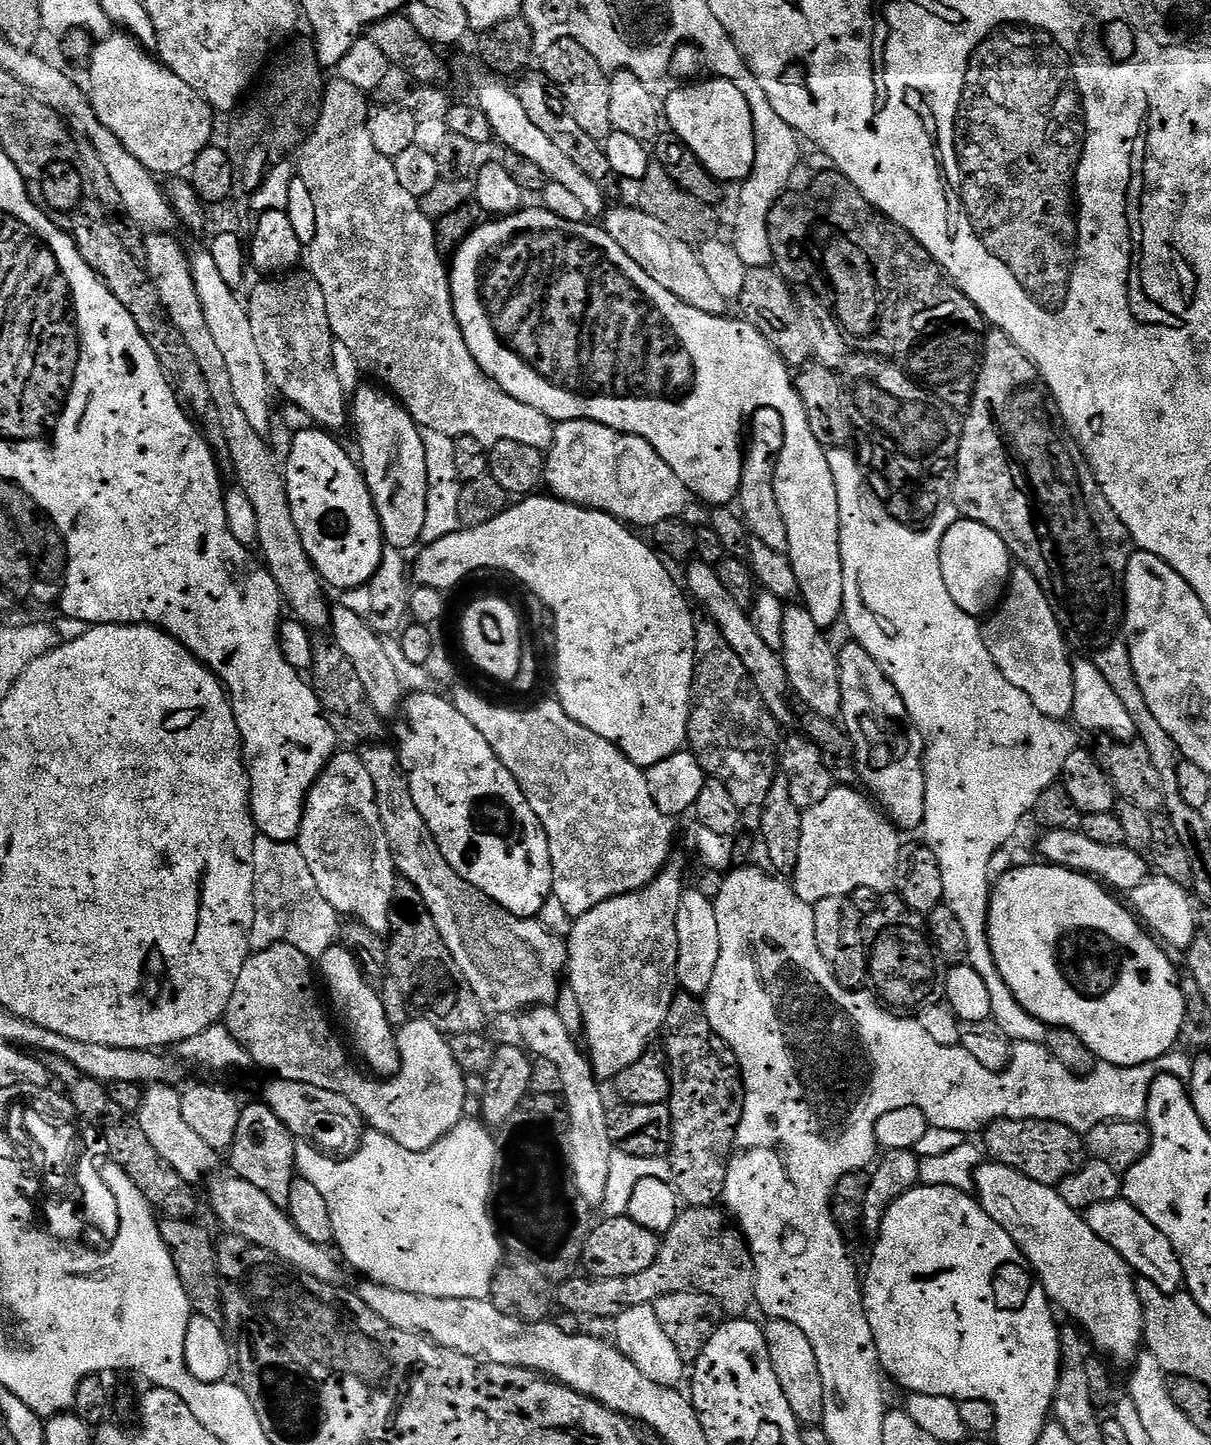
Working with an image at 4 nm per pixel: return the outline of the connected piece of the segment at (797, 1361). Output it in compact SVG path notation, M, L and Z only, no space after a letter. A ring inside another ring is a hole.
M769 1319L767 1323L763 1325L763 1330L770 1350L770 1362L774 1366L774 1374L778 1374L778 1386L782 1386L786 1402L790 1402L790 1410L794 1410L801 1425L819 1425L824 1419L824 1391L822 1374L818 1374L818 1358L814 1358L810 1338L806 1338L806 1334L802 1334L802 1330L798 1330L792 1322Z

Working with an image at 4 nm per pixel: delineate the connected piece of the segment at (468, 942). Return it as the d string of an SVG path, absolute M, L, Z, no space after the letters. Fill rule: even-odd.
M372 742L359 749L358 755L362 766L366 766L370 774L370 782L374 782L374 794L378 802L378 814L382 814L382 826L386 830L386 838L390 842L392 857L396 860L396 871L407 883L412 885L418 894L422 894L422 902L434 918L434 926L438 926L438 934L442 934L442 942L450 950L458 970L470 982L470 990L482 1002L485 1013L496 1016L519 1014L530 1008L555 1005L562 987L562 977L568 963L568 950L565 941L547 932L539 919L525 918L510 914L502 906L498 906L486 894L482 894L466 878L459 876L442 858L442 850L438 850L438 842L434 834L426 826L422 814L418 814L418 806L414 806L414 798L410 794L408 775L400 764L395 747L387 748L387 743Z

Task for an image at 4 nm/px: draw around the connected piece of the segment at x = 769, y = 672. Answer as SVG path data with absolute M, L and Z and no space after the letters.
M692 562L687 565L687 568L687 595L697 605L700 603L705 608L703 611L706 616L717 624L718 630L722 632L723 637L730 644L730 648L734 650L734 653L738 654L739 661L746 666L746 672L753 679L767 710L770 710L770 714L774 716L781 726L787 726L791 720L793 723L794 712L792 716L792 708L788 705L788 700L790 701L788 675L784 669L784 662L780 653L770 650L770 646L766 646L766 642L762 642L758 630L754 630L751 615L745 608L738 606L738 602L734 602L734 594L730 594L730 590L726 590L726 586L722 586L722 578L718 578L713 565Z

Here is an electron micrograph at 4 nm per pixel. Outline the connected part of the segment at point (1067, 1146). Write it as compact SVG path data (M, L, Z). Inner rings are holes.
M996 1120L983 1129L983 1147L993 1161L1005 1164L1039 1184L1058 1186L1086 1162L1086 1140L1083 1135L1058 1122L1038 1120Z

